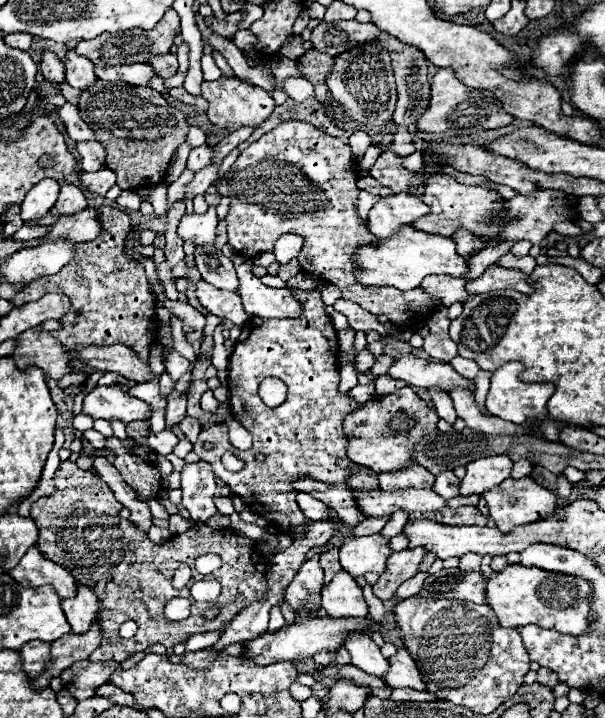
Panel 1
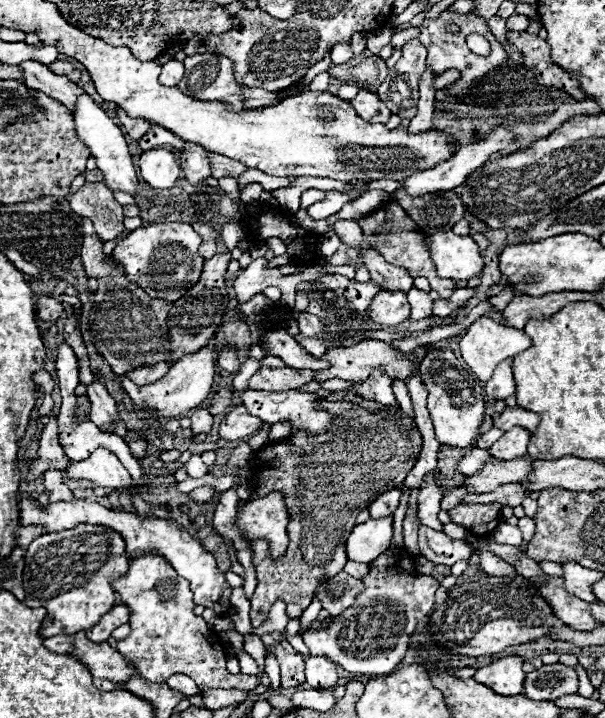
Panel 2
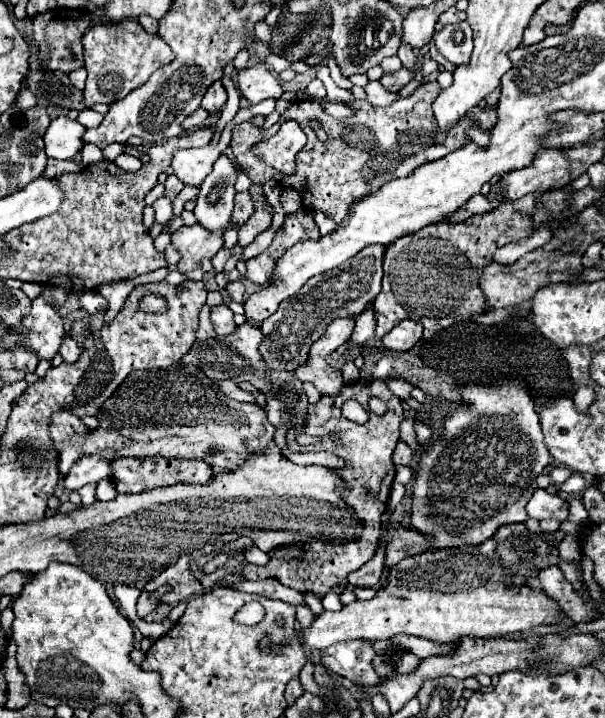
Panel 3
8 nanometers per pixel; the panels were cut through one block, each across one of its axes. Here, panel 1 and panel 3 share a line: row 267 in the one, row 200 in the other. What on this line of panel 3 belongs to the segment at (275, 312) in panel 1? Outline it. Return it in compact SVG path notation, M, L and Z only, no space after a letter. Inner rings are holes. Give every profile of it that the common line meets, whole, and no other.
M238 192L236 202L234 202L234 212L232 212L232 222L240 226L250 218L252 212L254 212L254 202L252 202L250 194L248 192Z

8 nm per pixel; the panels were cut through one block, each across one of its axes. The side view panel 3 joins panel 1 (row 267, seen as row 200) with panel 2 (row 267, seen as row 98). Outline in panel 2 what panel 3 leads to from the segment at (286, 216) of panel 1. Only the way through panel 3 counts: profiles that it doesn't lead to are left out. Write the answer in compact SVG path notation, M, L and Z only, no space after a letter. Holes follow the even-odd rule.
M388 200L380 208L368 212L364 216L356 216L354 220L360 222L360 228L362 228L362 236L364 236L366 246L372 248L372 250L376 250L376 252L380 252L386 258L386 262L390 262L390 264L394 264L398 268L408 270L408 274L412 278L418 278L418 276L428 278L432 290L436 290L444 300L452 296L452 292L456 290L456 282L436 276L436 266L432 264L430 252L424 246L424 234L420 230L416 230L414 222L406 216L406 212L398 206L396 200Z

